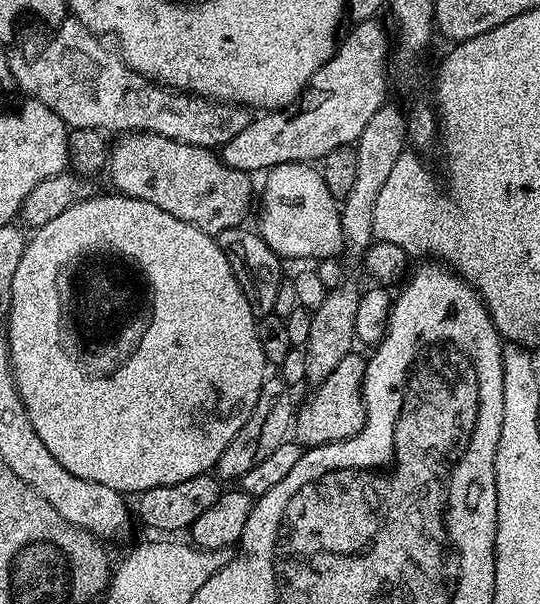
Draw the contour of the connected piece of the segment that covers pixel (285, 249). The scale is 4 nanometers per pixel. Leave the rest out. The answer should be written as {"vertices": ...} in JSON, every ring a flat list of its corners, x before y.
{"vertices":[[306,162,280,163,269,169,264,179,262,213,256,228,279,258,321,262,343,251,340,204,325,186,317,167]]}

